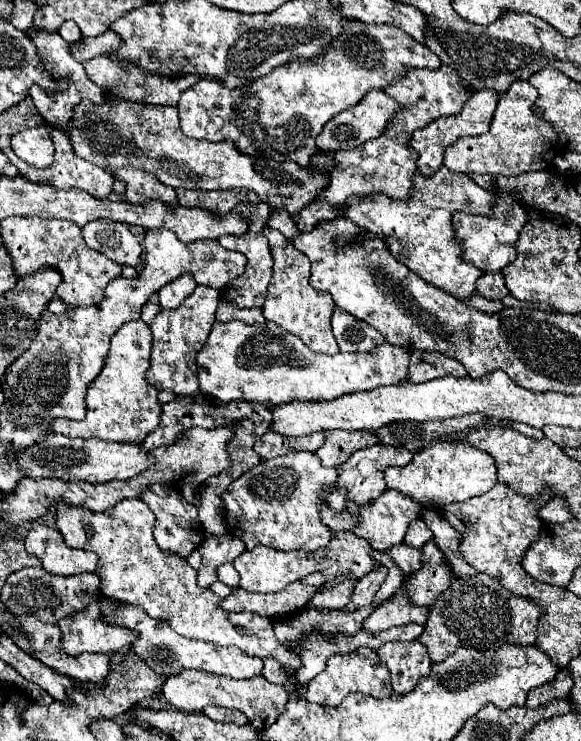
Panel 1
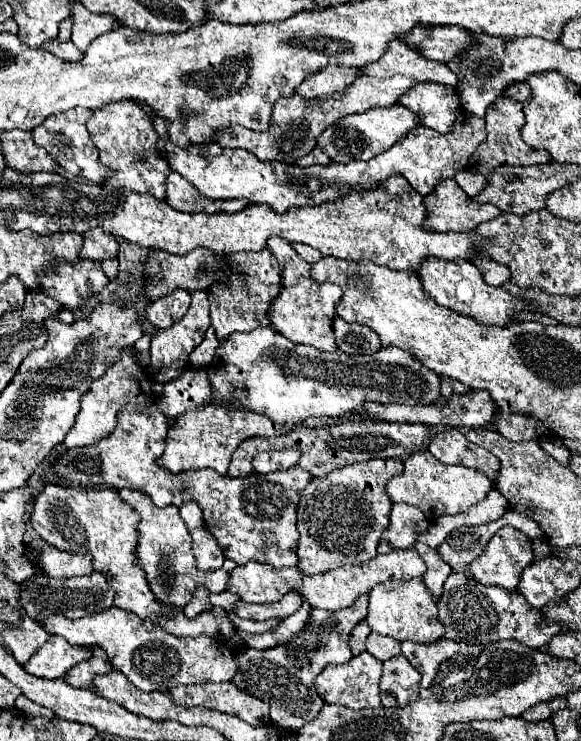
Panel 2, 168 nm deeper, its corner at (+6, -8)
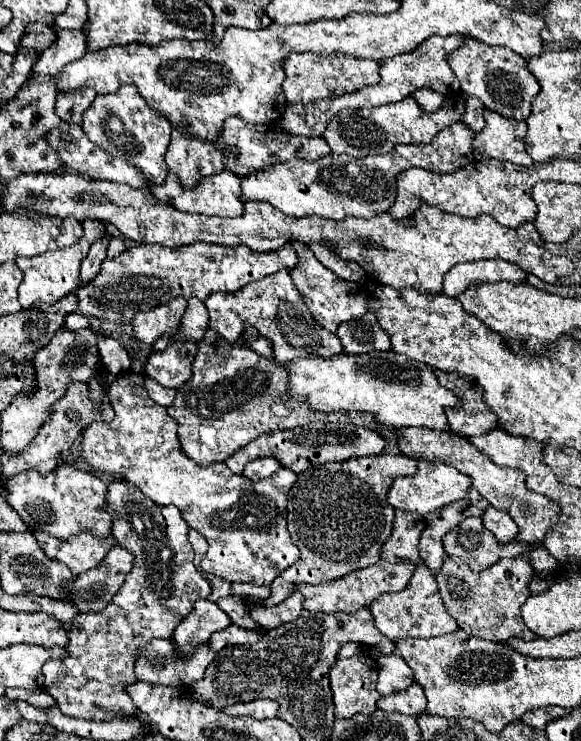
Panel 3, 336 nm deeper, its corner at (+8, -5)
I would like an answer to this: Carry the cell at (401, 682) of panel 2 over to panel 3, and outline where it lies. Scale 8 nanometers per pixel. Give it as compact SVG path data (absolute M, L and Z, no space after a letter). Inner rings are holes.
M413 683L409 689L401 693L381 697L377 703L377 707L385 713L403 713L403 715L419 715L425 711L425 705L427 705L427 699L419 683Z

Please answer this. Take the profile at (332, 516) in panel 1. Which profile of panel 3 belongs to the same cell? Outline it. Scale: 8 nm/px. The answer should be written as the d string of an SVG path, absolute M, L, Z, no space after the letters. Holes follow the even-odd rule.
M401 453L325 463L299 473L287 495L287 529L293 543L299 547L301 557L271 583L271 595L267 599L257 601L253 597L243 597L245 607L279 605L291 597L301 583L321 585L351 571L375 565L381 559L381 547L393 529L395 509L387 503L387 491L395 477L415 473L417 461Z

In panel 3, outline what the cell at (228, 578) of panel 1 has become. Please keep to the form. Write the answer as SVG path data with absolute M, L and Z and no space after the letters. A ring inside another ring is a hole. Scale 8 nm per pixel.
M115 479L107 487L107 509L113 519L113 537L135 555L135 565L111 603L99 613L79 613L71 623L65 659L51 659L43 667L45 691L57 701L63 715L87 721L111 721L137 711L125 687L135 683L139 649L151 639L173 637L175 627L191 613L197 599L211 593L209 581L193 565L187 539L189 525L175 505L161 507L149 497Z

